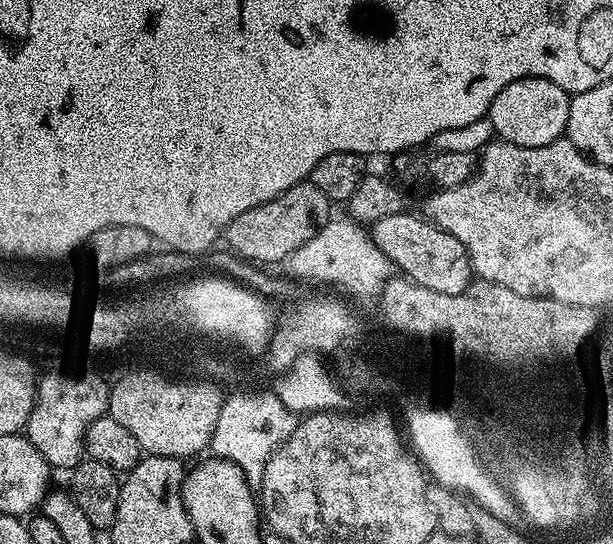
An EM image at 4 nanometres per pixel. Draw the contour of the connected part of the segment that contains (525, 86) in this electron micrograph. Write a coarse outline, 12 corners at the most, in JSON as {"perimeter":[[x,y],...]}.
{"perimeter":[[523,78],[494,96],[486,122],[522,148],[568,128],[568,91]]}

